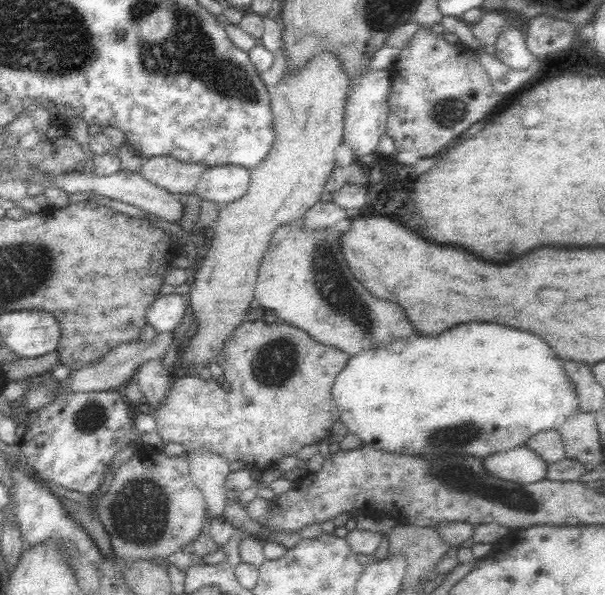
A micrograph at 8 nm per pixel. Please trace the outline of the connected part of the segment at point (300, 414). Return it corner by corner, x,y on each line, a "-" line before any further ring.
278,320
274,323
266,321
243,321
225,339
223,346
220,348
219,356
216,359
216,362
224,370
226,378
225,385
217,383
214,378
204,380
194,373
174,373
164,405
158,411
153,412
153,417
156,421
156,432
160,435
160,439
164,443
178,442
186,450
206,448
206,450
218,452
218,454
224,456
230,463
241,461
244,467
250,470
261,469
264,472
267,469
273,468
274,464
282,457
296,455
304,445
324,440
325,437
331,435
332,426
339,419
338,407
331,396
332,383
334,383
336,375
338,375
339,371
342,371
342,367
346,365
346,361
350,357
348,352
338,349
338,347
330,347
330,345
318,341
313,335
310,335
310,332
294,326
290,322
284,320

